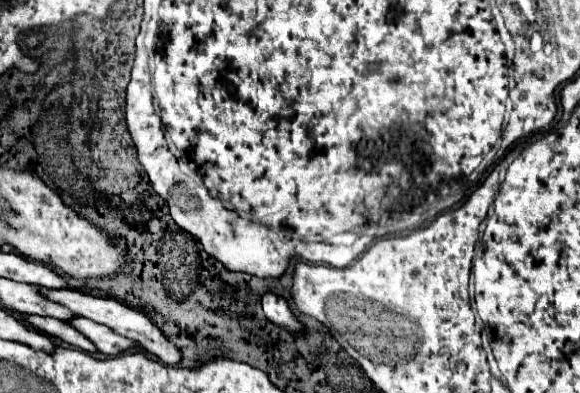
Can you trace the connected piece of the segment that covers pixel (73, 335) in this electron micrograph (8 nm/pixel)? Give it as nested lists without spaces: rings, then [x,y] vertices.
[[[27,316],[27,322],[31,326],[35,326],[37,330],[41,330],[41,332],[45,332],[45,334],[49,334],[49,336],[61,340],[61,342],[67,342],[67,344],[71,344],[75,348],[81,348],[81,350],[85,350],[89,354],[97,352],[95,344],[89,338],[85,338],[79,330],[71,328],[67,322],[61,322],[61,320],[49,318],[49,316]]]

